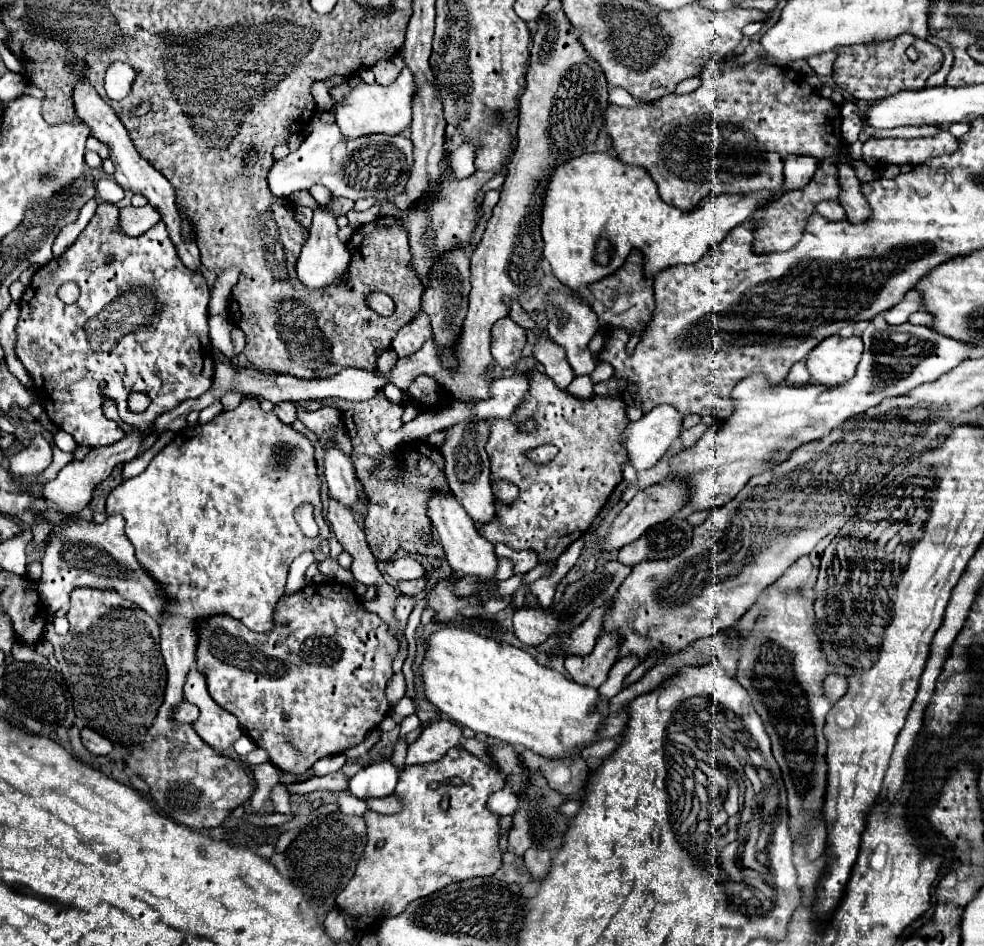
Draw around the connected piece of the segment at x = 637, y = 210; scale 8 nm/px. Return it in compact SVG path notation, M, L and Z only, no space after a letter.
M607 152L585 154L555 170L555 178L551 178L551 186L547 188L541 222L545 258L553 268L553 276L571 290L611 276L633 248L641 250L645 256L643 274L655 278L665 268L691 264L703 258L703 254L719 244L729 230L775 196L779 194L719 194L683 212L661 200L657 184L643 168L623 164Z

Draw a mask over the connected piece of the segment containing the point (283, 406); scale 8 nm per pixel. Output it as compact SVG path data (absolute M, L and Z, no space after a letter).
M279 402L273 406L273 412L285 422L285 424L293 424L297 420L295 416L295 406L291 402Z

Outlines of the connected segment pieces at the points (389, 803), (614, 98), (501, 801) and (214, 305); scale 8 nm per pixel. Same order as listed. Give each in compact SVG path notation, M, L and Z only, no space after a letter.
M391 794L389 798L375 798L375 800L369 798L367 806L369 806L369 810L379 812L379 814L397 814L397 812L401 812L403 802L399 800L399 796Z
M611 88L611 90L609 90L609 102L611 102L611 104L625 106L625 108L631 108L631 106L647 106L647 102L635 100L635 98L633 98L627 90L623 90L623 88Z
M504 787L502 790L493 792L487 800L487 808L497 814L497 816L507 816L513 814L518 808L517 795L511 788Z
M237 267L225 270L220 274L210 289L210 301L208 305L209 316L227 314L231 297L231 286L237 283L240 270Z

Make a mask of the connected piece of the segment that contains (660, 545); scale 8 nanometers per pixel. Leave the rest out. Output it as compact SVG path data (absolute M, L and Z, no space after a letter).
M669 518L667 522L653 526L639 540L623 546L617 560L635 566L643 560L669 560L679 556L693 540L693 526L683 518Z

